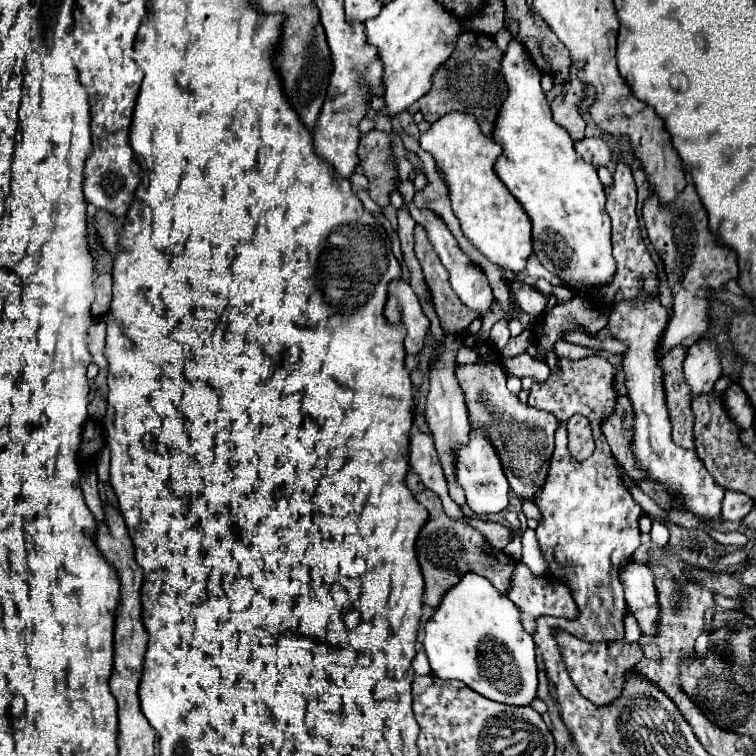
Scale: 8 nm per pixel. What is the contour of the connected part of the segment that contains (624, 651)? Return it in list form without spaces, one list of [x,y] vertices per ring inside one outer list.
[[[556,634],[556,640],[560,644],[560,652],[564,656],[568,674],[578,688],[578,692],[590,700],[596,706],[608,706],[612,704],[624,690],[626,674],[636,668],[636,664],[642,660],[644,652],[640,642],[628,642],[628,640],[608,640],[608,642],[582,642],[570,634]]]

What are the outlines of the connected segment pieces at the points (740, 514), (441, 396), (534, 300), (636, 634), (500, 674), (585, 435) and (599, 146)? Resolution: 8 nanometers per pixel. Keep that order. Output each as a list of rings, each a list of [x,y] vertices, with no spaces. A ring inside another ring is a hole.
[[[728,490],[722,500],[722,516],[726,520],[740,520],[752,510],[752,504],[754,504],[754,500],[750,496],[746,496],[742,492]]]
[[[446,334],[444,344],[438,346],[440,348],[440,358],[438,358],[436,366],[430,368],[430,392],[428,392],[426,414],[428,414],[428,426],[430,426],[430,434],[434,438],[434,446],[436,446],[438,458],[440,458],[442,468],[444,468],[444,478],[448,482],[450,498],[458,506],[464,506],[466,504],[464,490],[456,482],[456,458],[458,458],[460,448],[464,448],[468,444],[470,424],[468,424],[468,410],[466,410],[466,404],[464,404],[464,394],[462,394],[462,388],[460,388],[460,384],[454,376],[454,366],[456,366],[454,354],[460,346],[462,346],[462,340],[458,336],[452,336],[452,334]]]
[[[514,282],[510,288],[512,288],[512,292],[514,292],[514,296],[516,296],[518,304],[520,304],[520,308],[526,314],[530,314],[532,318],[536,318],[536,316],[540,316],[544,312],[548,300],[536,288],[532,288],[532,286],[524,284],[524,282]]]
[[[626,612],[624,614],[624,632],[626,632],[626,636],[624,638],[632,638],[632,640],[638,640],[640,638],[640,626],[638,626],[638,622],[636,622],[636,618],[630,614],[630,612]]]
[[[468,574],[456,588],[448,590],[440,608],[426,622],[424,634],[424,648],[434,676],[460,680],[480,696],[500,704],[528,706],[536,698],[538,669],[533,637],[524,632],[518,608],[482,576]],[[488,648],[496,648],[496,656],[488,656]]]
[[[572,416],[567,422],[569,450],[577,460],[584,460],[595,450],[590,422],[584,416]]]
[[[582,138],[580,142],[576,142],[576,152],[584,162],[598,166],[606,166],[612,158],[612,150],[610,146],[600,140],[600,138]]]

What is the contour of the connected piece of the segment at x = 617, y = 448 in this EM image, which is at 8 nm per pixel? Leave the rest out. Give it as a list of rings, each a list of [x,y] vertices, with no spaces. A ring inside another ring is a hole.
[[[626,396],[618,398],[616,404],[616,412],[604,420],[602,424],[602,432],[612,448],[614,458],[618,460],[618,464],[626,470],[628,478],[638,486],[640,482],[646,480],[646,472],[642,470],[642,466],[636,462],[634,452],[632,452],[632,436],[634,436],[634,410],[632,404]]]

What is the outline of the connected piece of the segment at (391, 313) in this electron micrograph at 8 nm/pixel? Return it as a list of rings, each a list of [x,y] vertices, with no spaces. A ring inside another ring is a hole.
[[[406,280],[390,284],[390,294],[384,314],[392,324],[402,322],[406,326],[408,334],[404,340],[404,348],[408,354],[418,354],[424,348],[430,320],[424,316],[418,296],[412,292]]]

